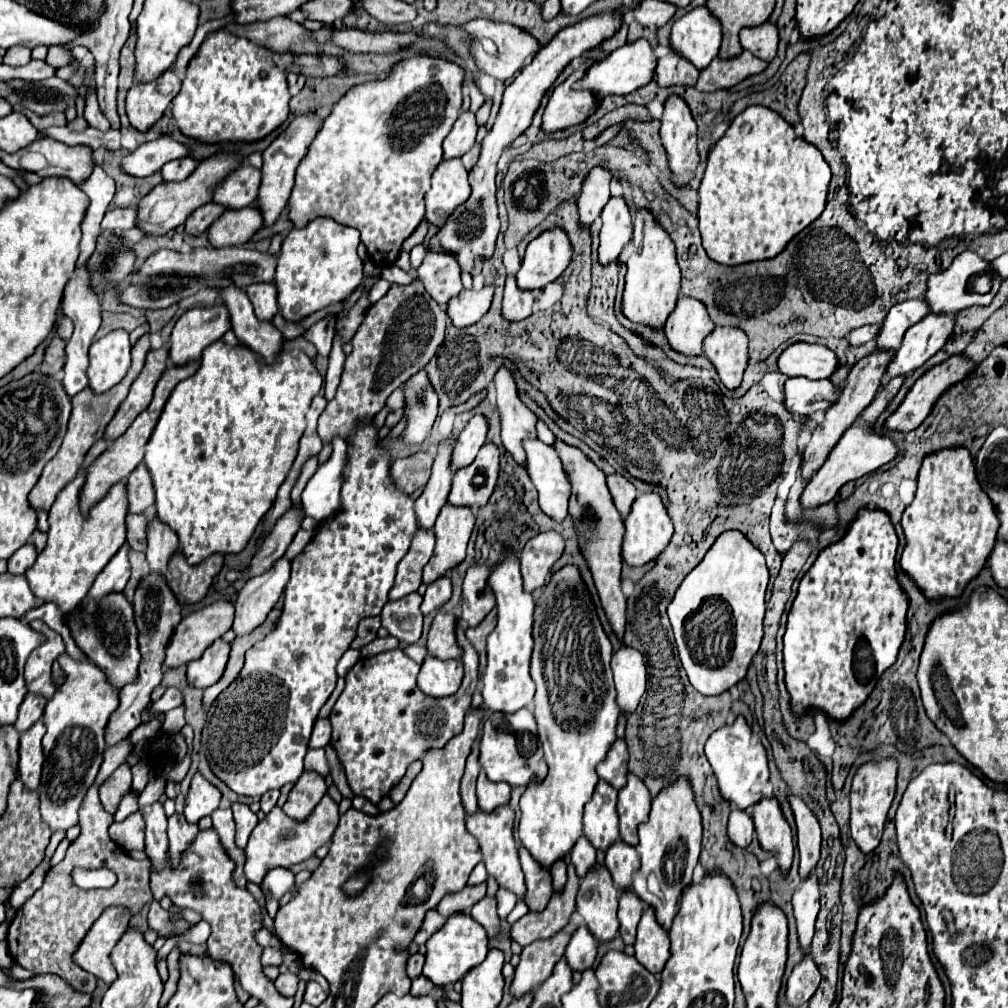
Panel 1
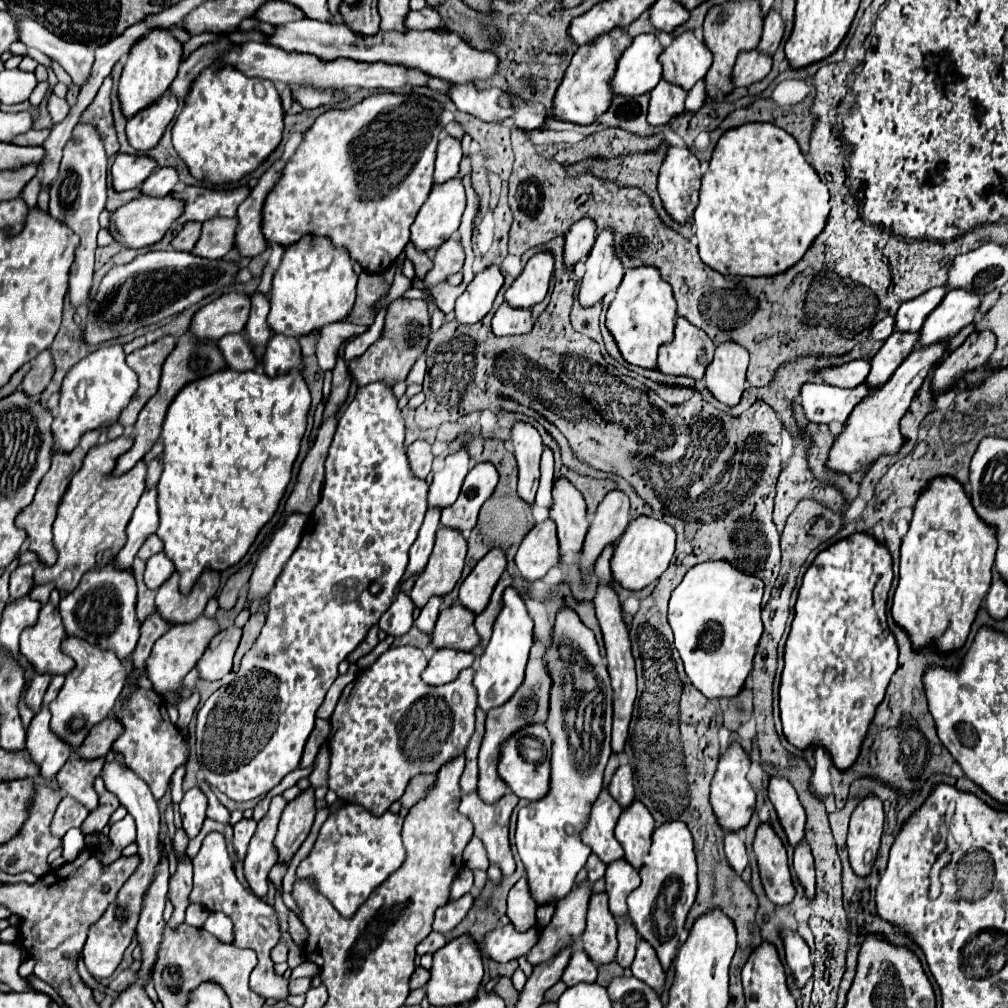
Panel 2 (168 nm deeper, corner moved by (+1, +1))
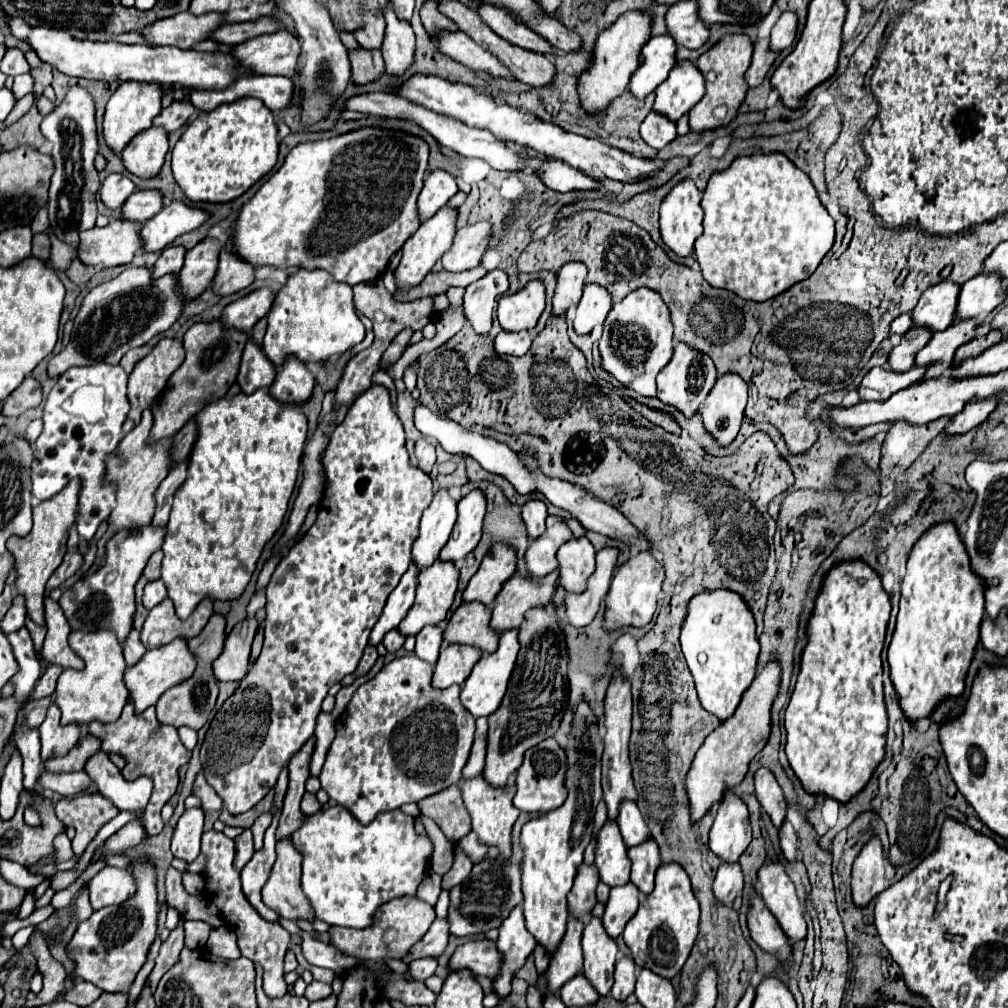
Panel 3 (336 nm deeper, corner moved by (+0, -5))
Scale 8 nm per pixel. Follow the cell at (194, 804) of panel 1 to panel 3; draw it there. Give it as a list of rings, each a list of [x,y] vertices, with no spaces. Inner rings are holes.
[[[188,808],[180,816],[174,836],[172,854],[186,862],[194,862],[200,854],[200,838],[204,832],[204,812],[202,808]]]

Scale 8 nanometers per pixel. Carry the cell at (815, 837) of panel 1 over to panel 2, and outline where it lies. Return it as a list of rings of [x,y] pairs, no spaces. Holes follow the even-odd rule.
[[[771,776],[769,780],[769,800],[777,810],[779,822],[787,834],[791,846],[797,844],[805,836],[805,810],[793,792],[793,786],[779,776]]]

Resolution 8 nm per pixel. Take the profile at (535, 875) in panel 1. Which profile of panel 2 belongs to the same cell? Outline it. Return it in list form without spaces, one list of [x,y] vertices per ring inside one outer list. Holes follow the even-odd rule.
[[[521,878],[509,892],[507,916],[517,932],[527,932],[535,924],[535,912],[537,904],[533,904],[533,898],[529,896],[529,886],[525,884],[525,878]]]

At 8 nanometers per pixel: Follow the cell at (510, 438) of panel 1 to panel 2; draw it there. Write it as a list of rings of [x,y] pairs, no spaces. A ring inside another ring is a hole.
[[[519,422],[519,424],[515,424],[515,428],[511,432],[511,446],[513,446],[513,454],[517,458],[517,466],[519,466],[517,494],[527,504],[533,504],[537,486],[539,486],[539,462],[541,462],[541,452],[543,452],[541,436],[533,426]]]

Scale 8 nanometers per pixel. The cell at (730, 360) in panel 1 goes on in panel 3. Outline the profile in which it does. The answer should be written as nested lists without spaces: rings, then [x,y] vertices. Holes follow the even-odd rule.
[[[738,374],[718,376],[714,390],[710,390],[704,406],[700,408],[706,430],[722,444],[728,446],[742,424],[748,386]]]

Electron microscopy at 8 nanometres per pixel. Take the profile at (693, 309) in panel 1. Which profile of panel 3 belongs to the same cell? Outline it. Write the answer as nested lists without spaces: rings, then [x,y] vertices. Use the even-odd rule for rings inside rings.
[[[678,342],[674,346],[674,356],[670,364],[662,370],[662,374],[658,374],[658,394],[656,396],[662,402],[680,408],[686,416],[692,416],[702,406],[708,392],[712,390],[716,376],[718,376],[716,366],[708,354],[698,354],[698,350],[694,350],[692,346],[686,346],[686,342]]]

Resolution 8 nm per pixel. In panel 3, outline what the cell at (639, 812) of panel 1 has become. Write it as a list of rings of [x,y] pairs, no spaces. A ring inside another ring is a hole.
[[[648,838],[648,842],[642,842],[642,846],[628,848],[628,856],[632,860],[632,882],[638,886],[642,894],[648,894],[654,888],[654,874],[660,866],[660,854],[658,844],[654,838]]]

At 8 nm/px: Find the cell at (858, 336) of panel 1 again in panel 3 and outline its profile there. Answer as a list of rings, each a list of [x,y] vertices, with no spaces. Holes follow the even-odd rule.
[[[902,314],[902,316],[898,316],[898,318],[890,324],[890,336],[892,336],[892,334],[902,336],[902,334],[908,332],[910,326],[912,326],[912,318],[910,318],[910,314]]]

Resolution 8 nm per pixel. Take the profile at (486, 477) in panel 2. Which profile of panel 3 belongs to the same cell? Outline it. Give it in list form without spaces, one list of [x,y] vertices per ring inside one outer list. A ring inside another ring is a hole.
[[[474,488],[458,502],[458,520],[446,546],[442,548],[440,560],[458,562],[476,548],[482,536],[484,512],[486,512],[486,496],[480,488]]]

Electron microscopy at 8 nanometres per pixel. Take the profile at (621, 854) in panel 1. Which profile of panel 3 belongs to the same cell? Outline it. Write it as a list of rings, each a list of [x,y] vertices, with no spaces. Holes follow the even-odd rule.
[[[628,882],[622,886],[614,886],[610,890],[610,898],[606,902],[606,912],[602,916],[606,932],[616,938],[622,934],[626,922],[634,916],[640,904],[640,890]]]

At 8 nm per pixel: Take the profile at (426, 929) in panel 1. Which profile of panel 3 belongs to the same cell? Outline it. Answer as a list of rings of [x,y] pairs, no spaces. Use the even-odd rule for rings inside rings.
[[[418,958],[414,962],[410,962],[410,974],[414,980],[424,982],[428,976],[432,976],[436,972],[438,966],[438,958]]]

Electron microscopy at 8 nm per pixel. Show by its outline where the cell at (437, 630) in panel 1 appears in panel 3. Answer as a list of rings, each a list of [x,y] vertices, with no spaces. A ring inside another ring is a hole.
[[[480,602],[462,604],[452,612],[452,618],[444,630],[444,642],[468,644],[482,652],[494,652],[498,648],[498,634],[490,630],[490,608]]]

